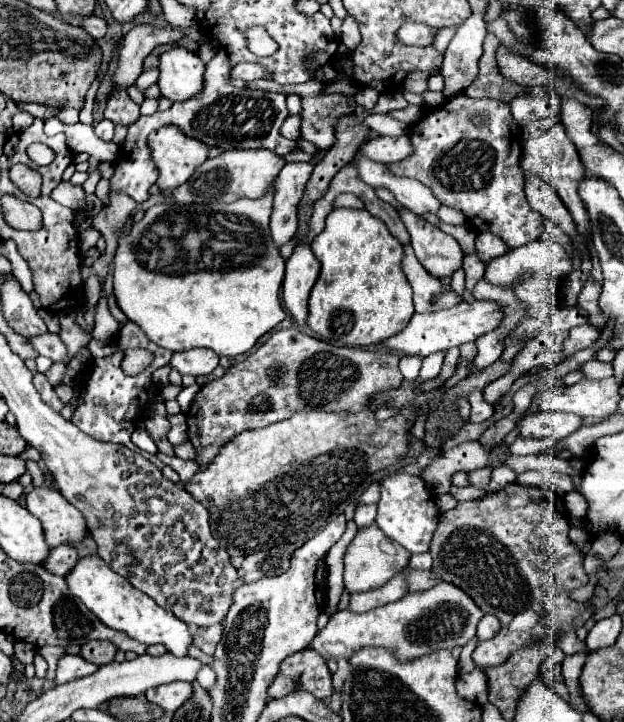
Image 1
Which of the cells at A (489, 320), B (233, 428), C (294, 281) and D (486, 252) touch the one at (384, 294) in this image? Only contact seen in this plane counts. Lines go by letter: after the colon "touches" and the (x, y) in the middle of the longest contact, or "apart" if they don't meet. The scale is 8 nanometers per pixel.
A: touches (399, 331)
B: touches (347, 346)
C: touches (314, 284)
D: apart

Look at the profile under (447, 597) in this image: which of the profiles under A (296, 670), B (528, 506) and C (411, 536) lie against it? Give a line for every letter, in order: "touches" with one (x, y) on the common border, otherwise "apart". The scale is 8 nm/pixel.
A: touches (318, 653)
B: touches (465, 592)
C: apart

